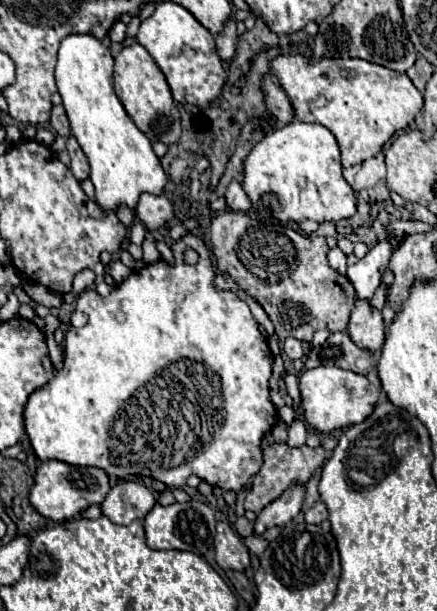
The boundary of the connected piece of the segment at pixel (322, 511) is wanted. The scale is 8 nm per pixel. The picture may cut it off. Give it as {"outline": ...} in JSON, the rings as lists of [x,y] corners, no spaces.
{"outline":[[[318,500],[314,506],[310,506],[306,510],[306,522],[308,524],[320,524],[326,518],[328,518],[328,508],[326,508],[326,504],[322,500]]]}

